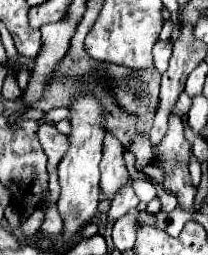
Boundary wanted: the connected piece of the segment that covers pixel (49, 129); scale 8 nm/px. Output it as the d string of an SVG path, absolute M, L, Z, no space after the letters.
M40 125L38 129L38 141L42 145L42 149L48 155L48 174L49 174L49 199L41 205L42 210L46 210L50 203L55 202L60 196L60 186L58 183L57 167L58 163L62 161L62 157L66 155L66 147L68 137L62 135L58 129L54 129L54 125Z

